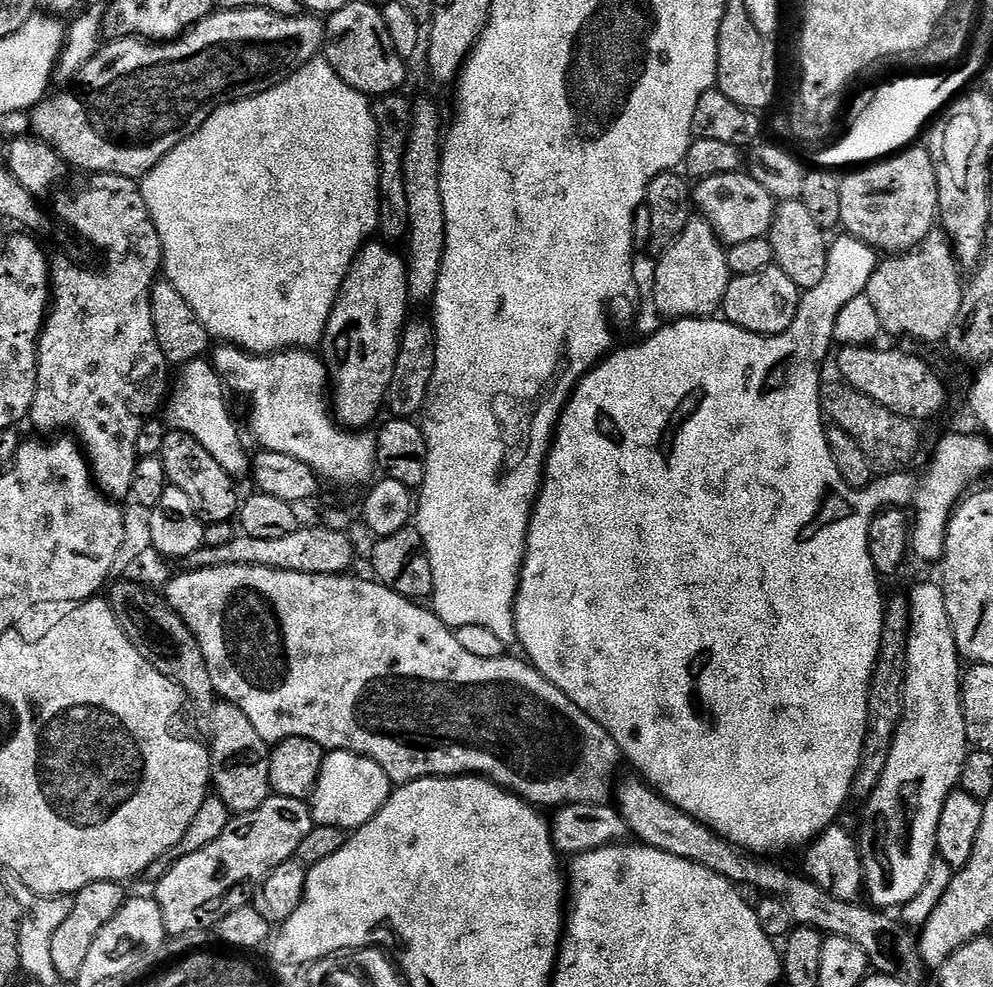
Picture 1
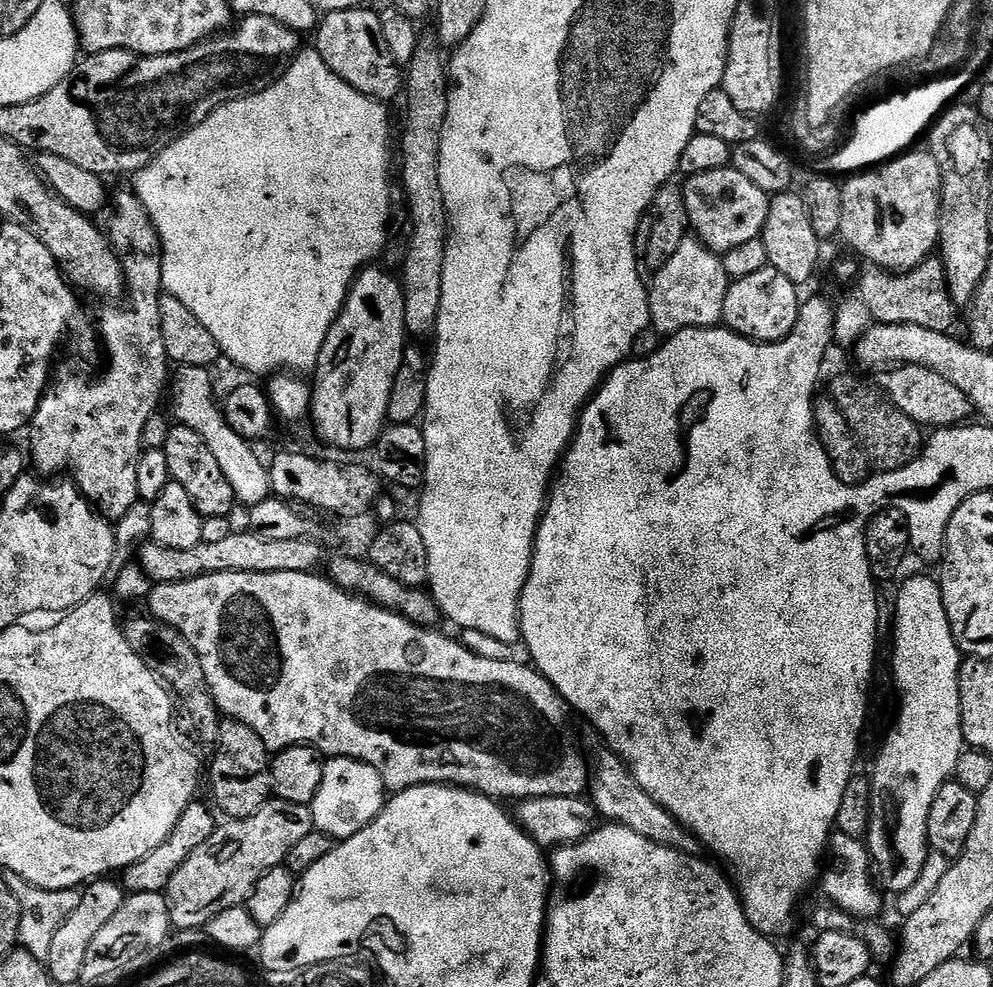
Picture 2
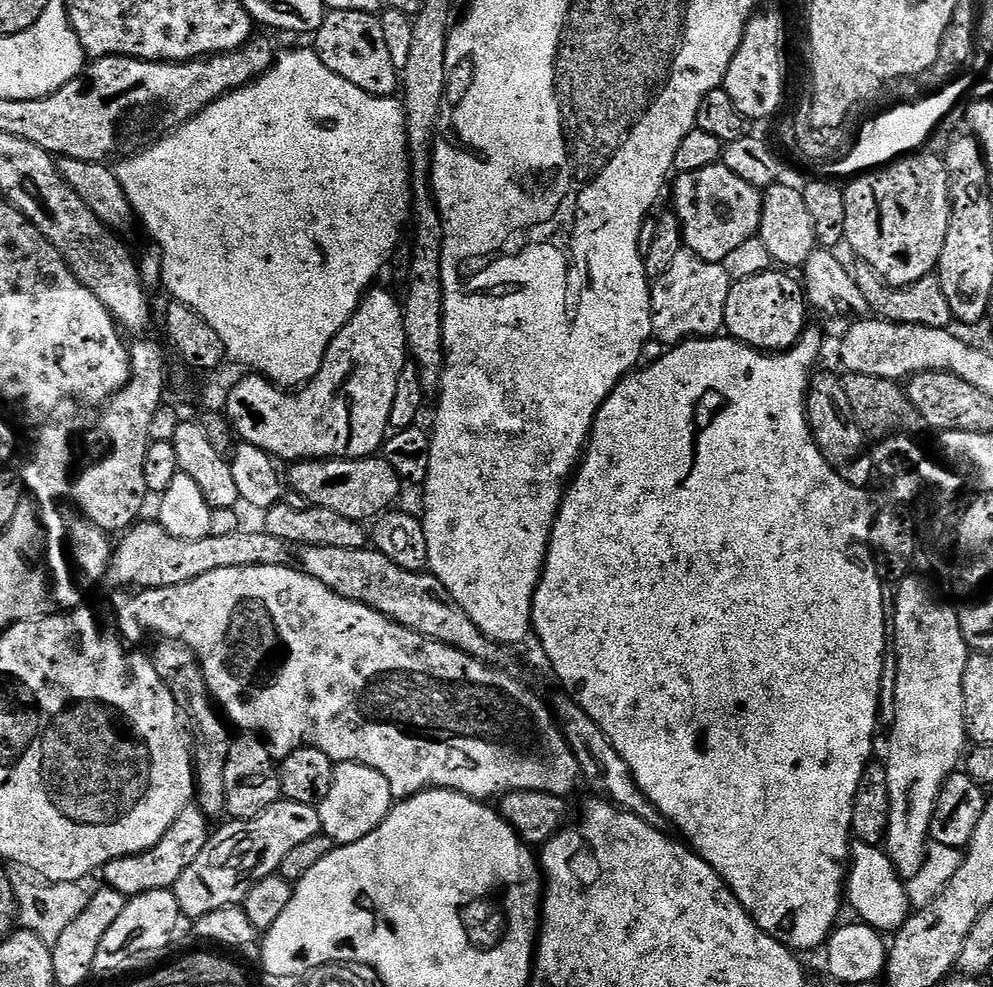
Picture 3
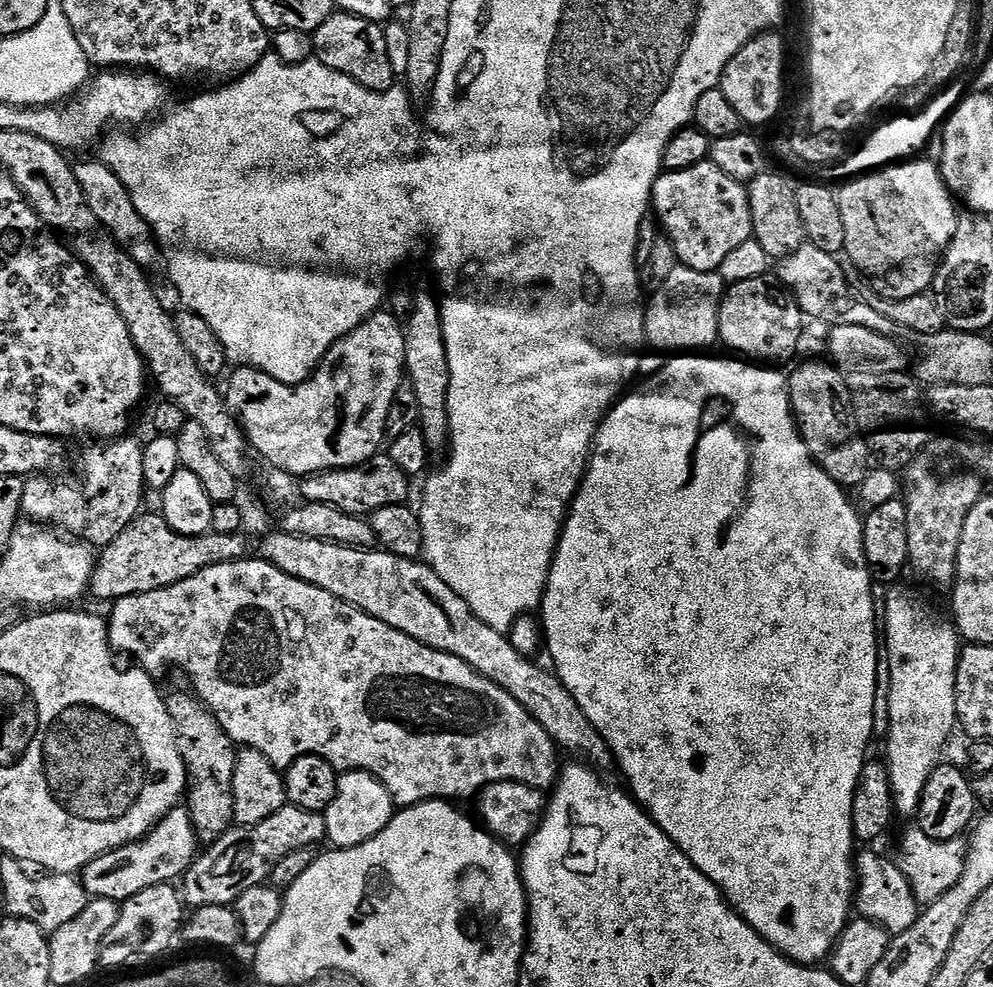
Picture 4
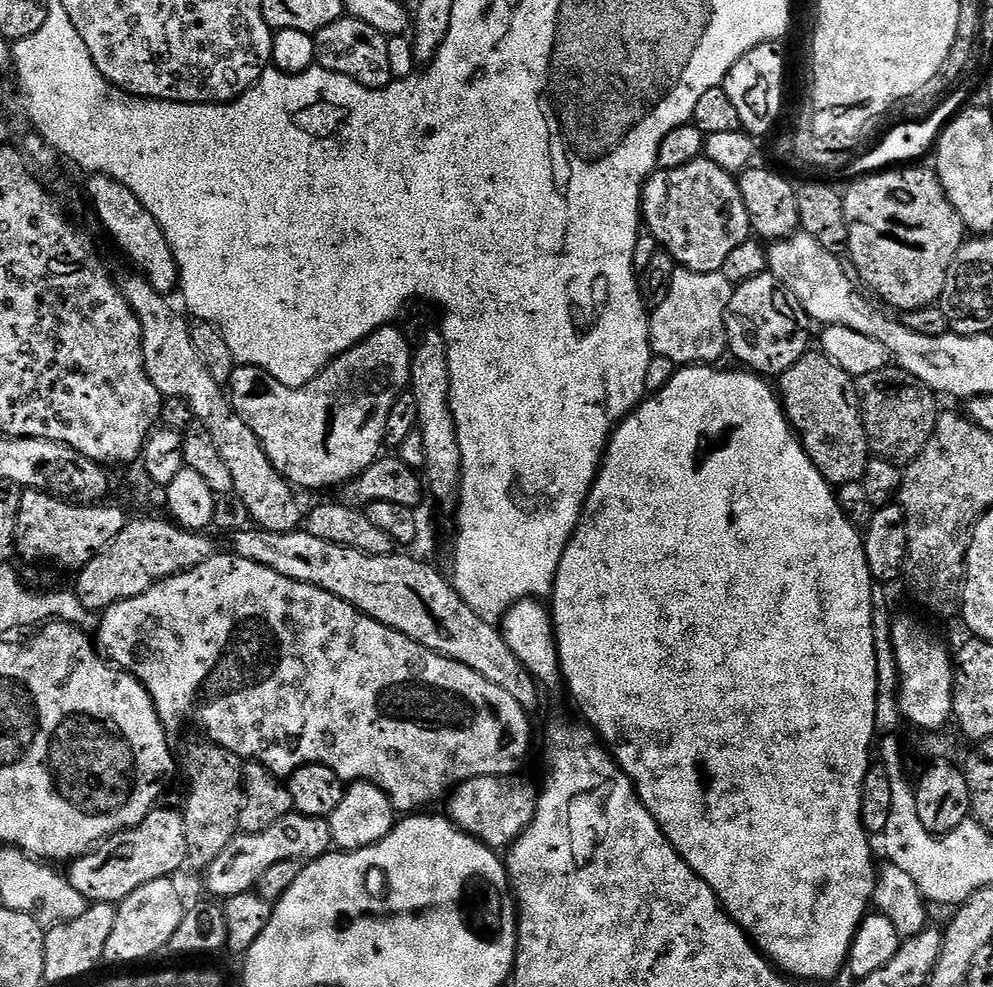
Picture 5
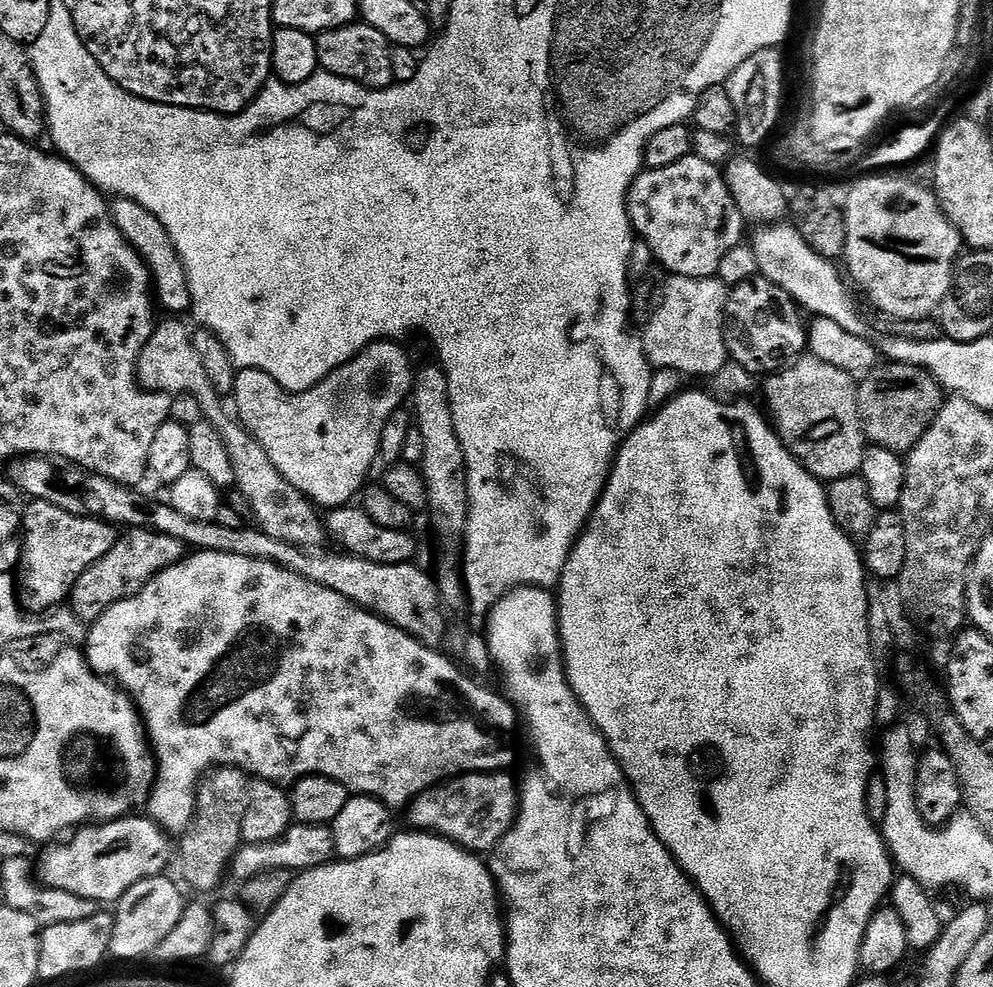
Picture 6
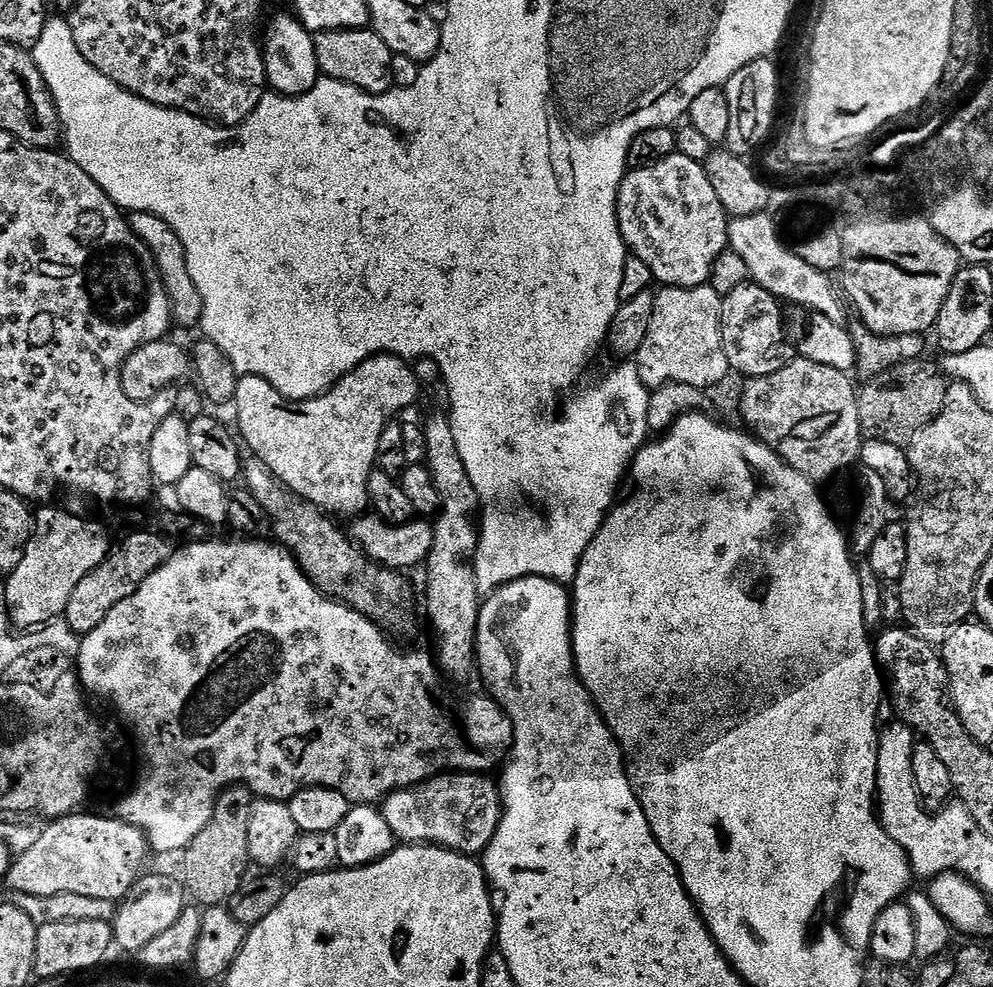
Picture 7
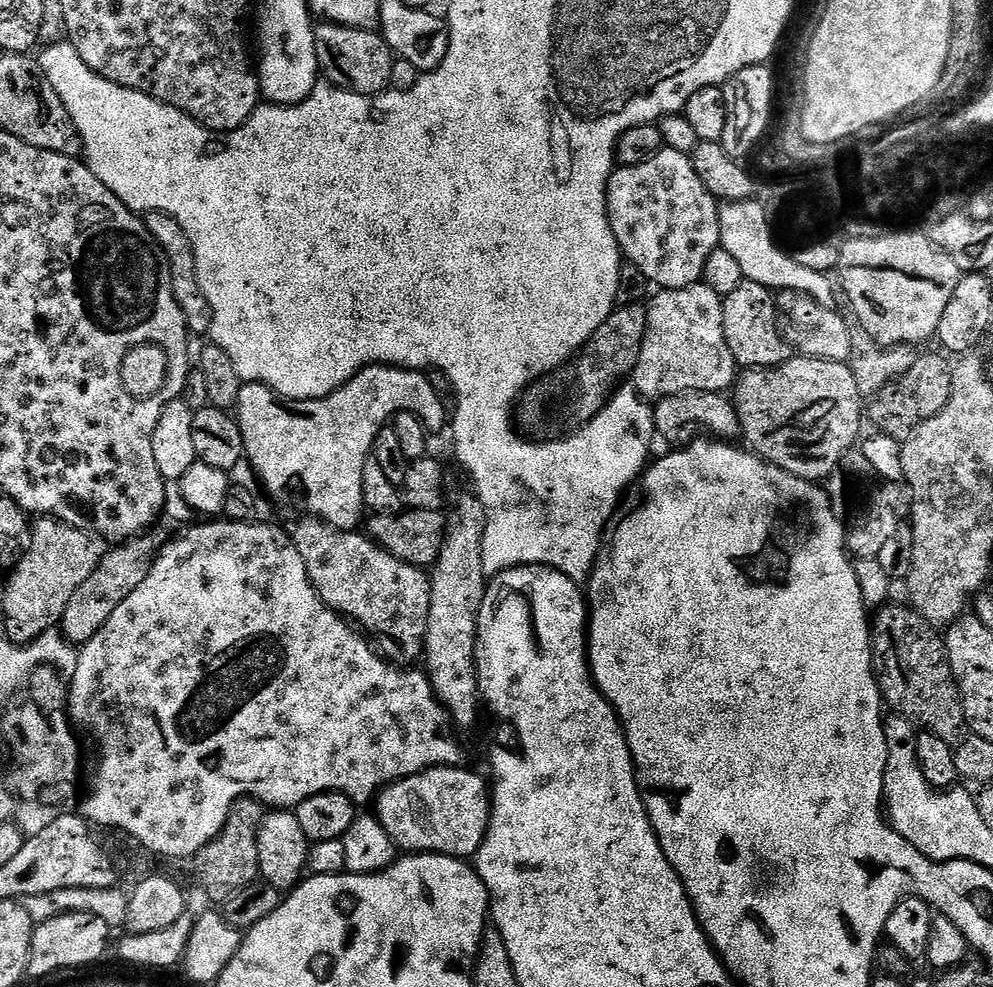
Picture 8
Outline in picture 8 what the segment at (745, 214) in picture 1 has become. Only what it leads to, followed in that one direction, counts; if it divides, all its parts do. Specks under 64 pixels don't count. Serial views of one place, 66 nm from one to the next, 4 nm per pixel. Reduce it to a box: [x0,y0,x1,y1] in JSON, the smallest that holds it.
[608,147,720,290]

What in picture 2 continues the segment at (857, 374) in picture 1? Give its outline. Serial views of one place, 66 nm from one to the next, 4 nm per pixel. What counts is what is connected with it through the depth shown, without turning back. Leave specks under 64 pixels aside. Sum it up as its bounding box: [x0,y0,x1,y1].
[879,364,973,429]

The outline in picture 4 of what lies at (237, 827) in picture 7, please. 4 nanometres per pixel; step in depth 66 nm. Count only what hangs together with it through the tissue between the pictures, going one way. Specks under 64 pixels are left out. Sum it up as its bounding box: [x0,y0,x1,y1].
[167,693,237,841]

